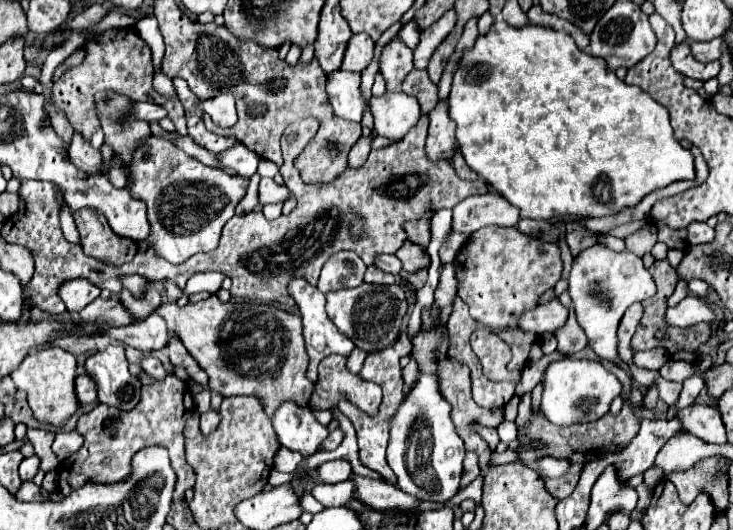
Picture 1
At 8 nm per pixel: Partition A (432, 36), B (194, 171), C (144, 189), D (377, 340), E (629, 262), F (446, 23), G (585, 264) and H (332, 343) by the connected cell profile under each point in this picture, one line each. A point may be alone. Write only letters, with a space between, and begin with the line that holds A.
A F
B C
D
E G
H

